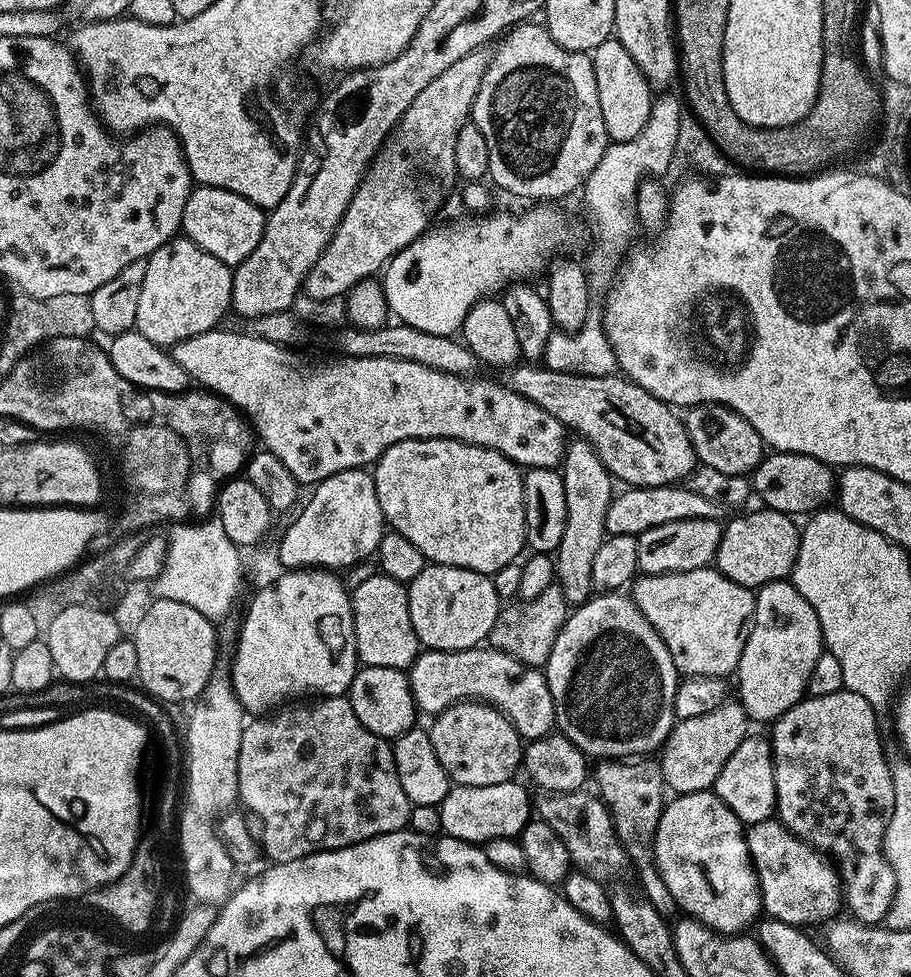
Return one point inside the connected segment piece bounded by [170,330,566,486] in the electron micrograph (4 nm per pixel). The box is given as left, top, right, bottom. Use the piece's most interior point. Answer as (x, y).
(318, 419)

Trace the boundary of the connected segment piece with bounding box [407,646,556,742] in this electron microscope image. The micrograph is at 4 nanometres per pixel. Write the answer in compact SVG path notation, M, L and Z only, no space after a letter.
M490 646L467 648L464 652L421 651L407 678L421 713L439 714L445 712L449 705L459 704L462 699L471 697L499 709L515 726L521 739L531 742L555 729L556 711L547 677L539 669L527 668Z

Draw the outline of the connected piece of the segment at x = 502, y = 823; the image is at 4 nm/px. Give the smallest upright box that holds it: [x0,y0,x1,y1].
[438,783,530,845]

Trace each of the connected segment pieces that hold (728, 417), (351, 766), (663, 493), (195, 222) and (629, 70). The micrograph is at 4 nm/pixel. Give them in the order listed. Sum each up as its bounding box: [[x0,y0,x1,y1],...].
[[683,404,766,476],[238,695,414,864],[604,484,722,537],[180,186,265,266],[590,38,652,143]]

